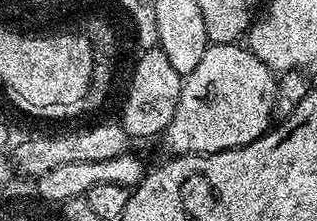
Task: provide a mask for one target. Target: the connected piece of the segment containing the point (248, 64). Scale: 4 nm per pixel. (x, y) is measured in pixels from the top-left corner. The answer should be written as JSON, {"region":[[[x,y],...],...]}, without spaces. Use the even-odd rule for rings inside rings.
{"region":[[[211,43],[193,73],[183,80],[181,97],[165,140],[175,155],[212,155],[251,144],[270,128],[277,79],[246,46]],[[240,46],[240,47],[239,47]]]}

